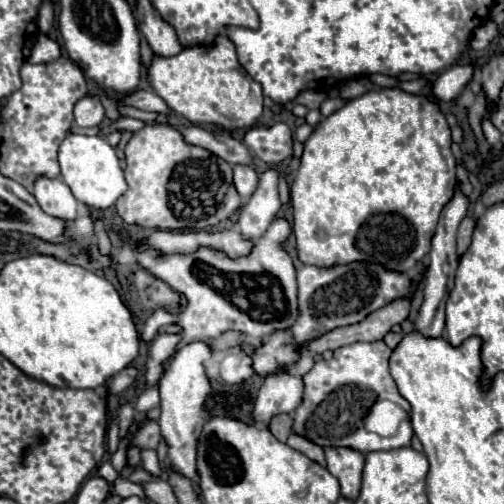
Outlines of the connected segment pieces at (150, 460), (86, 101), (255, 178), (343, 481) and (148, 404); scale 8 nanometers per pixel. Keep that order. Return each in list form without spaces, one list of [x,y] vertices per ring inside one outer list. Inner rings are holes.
[[[143,451],[141,453],[141,459],[143,459],[143,469],[149,473],[149,475],[161,475],[161,467],[159,467],[159,461],[157,461],[157,453],[155,451]]]
[[[83,97],[81,101],[77,101],[75,105],[75,123],[79,127],[97,127],[101,125],[105,115],[105,109],[101,105],[101,101],[97,97]]]
[[[233,165],[233,185],[237,193],[247,199],[259,185],[259,175],[251,165]]]
[[[345,447],[325,449],[327,469],[333,477],[337,477],[341,485],[341,497],[355,501],[361,491],[361,477],[365,467],[365,455],[359,451],[351,451]]]
[[[147,387],[147,389],[139,395],[135,409],[141,411],[141,413],[147,413],[149,409],[153,409],[153,407],[157,407],[157,405],[159,405],[159,391],[157,391],[157,387]]]

